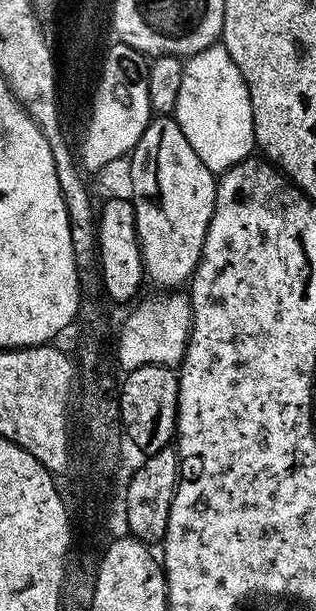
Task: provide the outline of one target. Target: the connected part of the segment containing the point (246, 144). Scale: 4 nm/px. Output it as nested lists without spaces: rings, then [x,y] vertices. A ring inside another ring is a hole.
[[[223,47],[199,53],[185,64],[174,116],[211,173],[226,174],[257,152],[252,93],[242,71]]]

